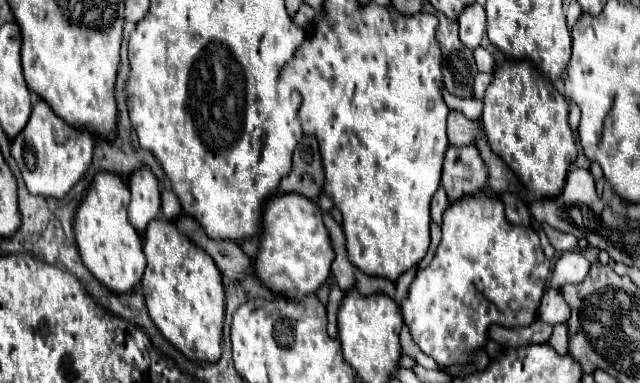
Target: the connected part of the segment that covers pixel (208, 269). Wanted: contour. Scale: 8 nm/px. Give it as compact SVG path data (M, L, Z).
M162 218L148 224L144 234L144 254L148 260L142 292L152 322L162 336L186 358L216 362L220 358L224 326L224 284L222 272L208 252L192 244L178 228Z

